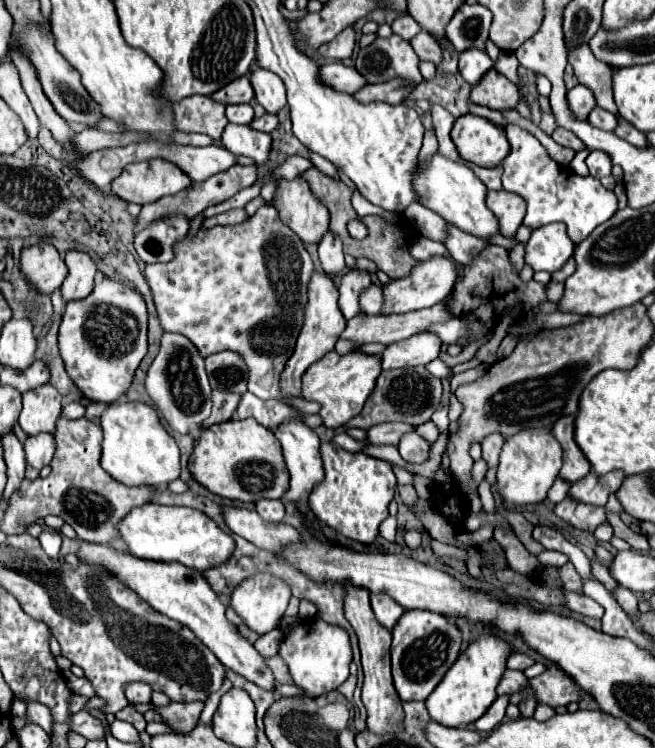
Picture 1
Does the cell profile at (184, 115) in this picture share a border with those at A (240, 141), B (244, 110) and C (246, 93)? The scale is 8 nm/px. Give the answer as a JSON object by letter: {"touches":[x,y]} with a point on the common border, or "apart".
{"A":{"touches":[223,131]},"B":{"touches":[225,115]},"C":{"touches":[216,101]}}

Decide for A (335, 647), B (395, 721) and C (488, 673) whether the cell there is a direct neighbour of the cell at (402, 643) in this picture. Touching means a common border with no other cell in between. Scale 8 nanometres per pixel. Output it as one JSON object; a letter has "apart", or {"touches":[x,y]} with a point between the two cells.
{"A":"apart","B":{"touches":[390,669]},"C":{"touches":[443,676]}}

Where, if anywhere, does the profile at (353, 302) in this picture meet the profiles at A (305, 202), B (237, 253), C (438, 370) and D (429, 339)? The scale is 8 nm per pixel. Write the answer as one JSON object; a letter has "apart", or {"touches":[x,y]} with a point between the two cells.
{"A":"apart","B":"apart","C":"apart","D":"apart"}

